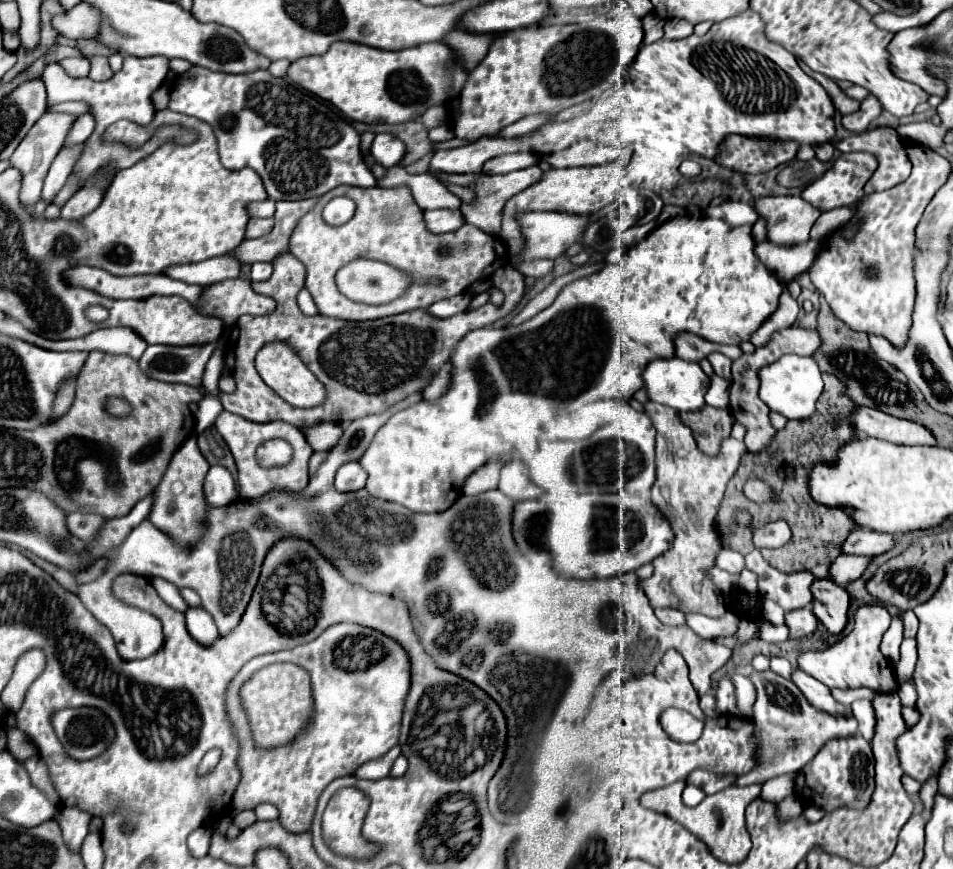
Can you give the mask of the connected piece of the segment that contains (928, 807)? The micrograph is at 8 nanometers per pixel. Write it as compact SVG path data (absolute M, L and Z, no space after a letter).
M932 777L930 781L926 781L922 785L922 791L920 791L920 799L922 799L922 805L924 805L924 815L928 817L930 811L932 811L932 805L934 805L934 795L936 795L936 777Z

